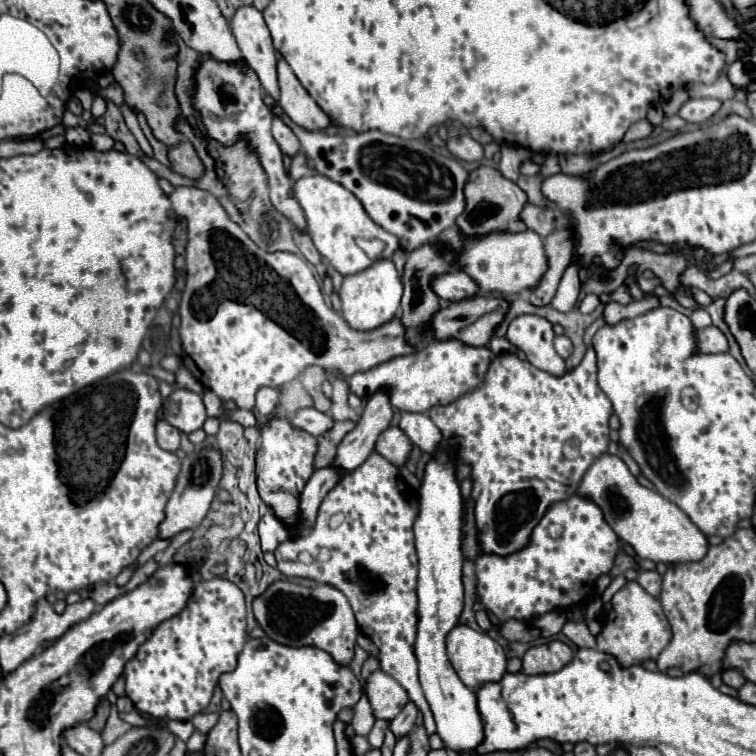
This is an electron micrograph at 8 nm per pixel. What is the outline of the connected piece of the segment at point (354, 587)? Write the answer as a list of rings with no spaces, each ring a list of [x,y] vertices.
[[[371,454],[325,496],[311,532],[277,546],[275,558],[281,574],[331,584],[347,596],[361,632],[369,636],[381,652],[381,670],[409,692],[411,702],[423,712],[427,734],[433,734],[436,725],[417,678],[417,658],[413,654],[419,620],[413,535],[417,514],[419,502],[399,474],[399,468],[381,454]]]

